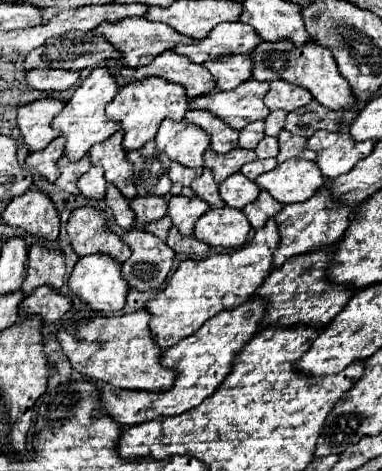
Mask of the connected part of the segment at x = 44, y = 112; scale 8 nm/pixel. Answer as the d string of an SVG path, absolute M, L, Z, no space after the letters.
M45 97L19 107L17 125L29 153L45 149L59 135L55 129L51 129L51 121L63 109L63 105L65 101Z

